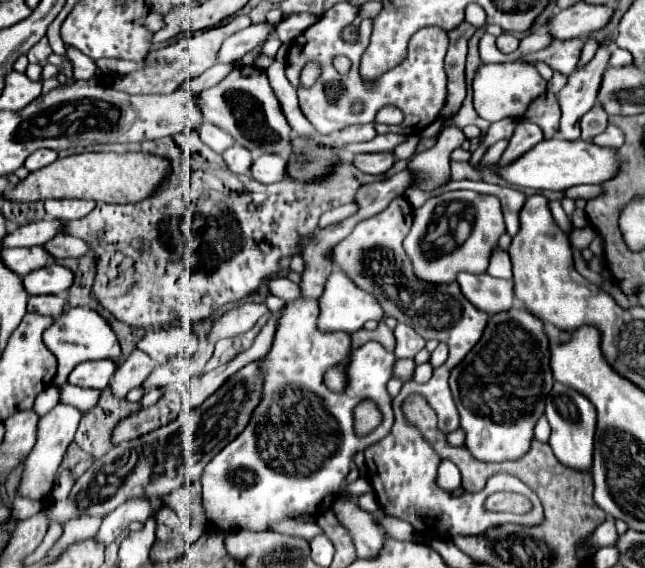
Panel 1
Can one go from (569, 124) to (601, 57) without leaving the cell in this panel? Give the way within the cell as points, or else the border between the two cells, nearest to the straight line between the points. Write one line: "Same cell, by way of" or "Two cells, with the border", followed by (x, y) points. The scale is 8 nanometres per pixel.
Same cell, by way of (581, 107)

